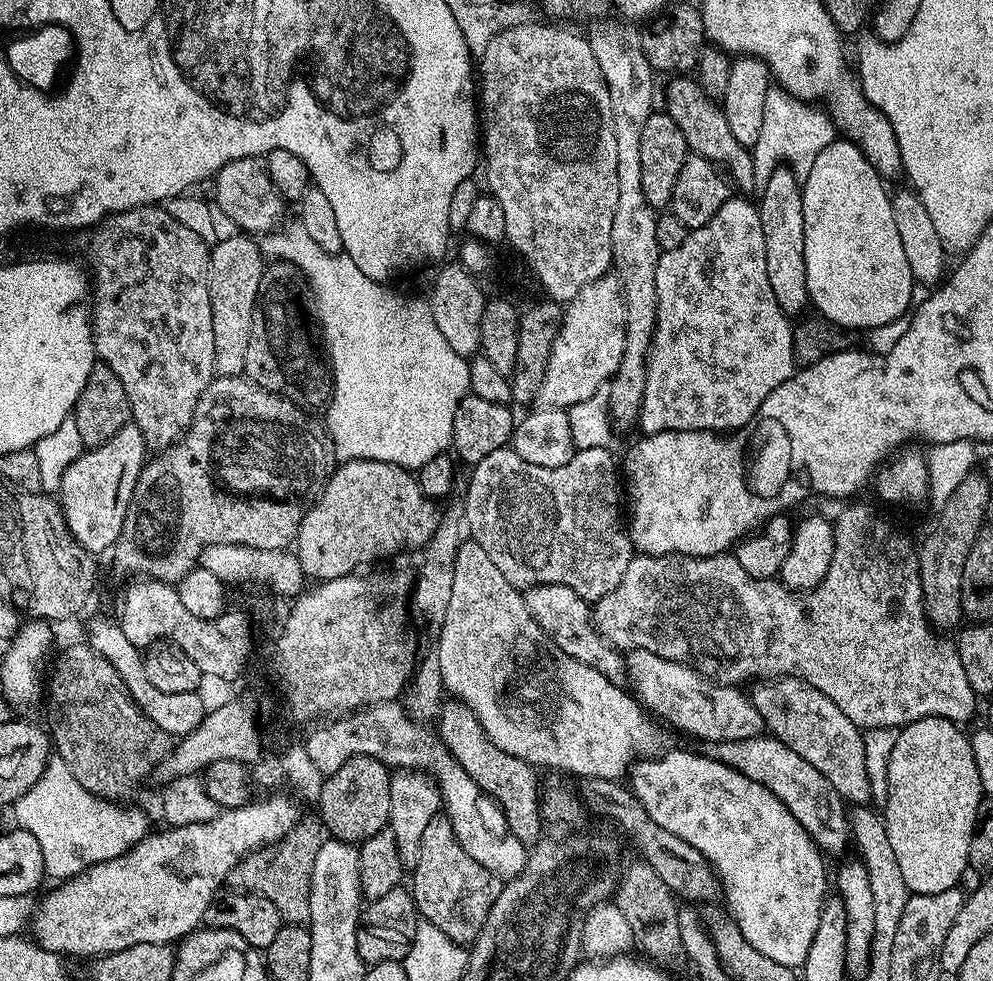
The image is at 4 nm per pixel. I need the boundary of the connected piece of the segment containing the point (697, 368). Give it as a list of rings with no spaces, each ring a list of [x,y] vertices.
[[[729,198],[726,203],[706,222],[706,226],[698,226],[689,231],[686,242],[674,250],[661,252],[656,263],[654,282],[658,290],[658,306],[656,307],[656,329],[652,335],[652,350],[648,354],[646,370],[646,388],[642,394],[640,419],[638,428],[644,434],[659,432],[677,432],[678,430],[694,430],[695,432],[731,433],[733,430],[744,430],[751,425],[756,412],[766,402],[766,398],[782,382],[786,382],[797,371],[798,365],[792,353],[792,329],[790,318],[778,306],[778,298],[774,298],[774,290],[770,290],[770,277],[766,275],[766,234],[762,234],[762,218],[760,209],[751,199]]]

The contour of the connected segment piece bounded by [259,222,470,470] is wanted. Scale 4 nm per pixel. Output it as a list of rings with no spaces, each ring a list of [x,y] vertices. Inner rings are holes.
[[[299,222],[287,224],[285,223],[283,226],[267,233],[259,241],[260,250],[265,257],[272,260],[285,260],[293,264],[304,275],[305,280],[308,281],[311,295],[314,297],[314,312],[318,317],[318,328],[321,333],[324,331],[322,344],[326,349],[326,355],[332,366],[332,403],[326,409],[326,415],[328,415],[326,431],[330,437],[330,444],[334,449],[335,455],[337,452],[341,461],[377,460],[378,462],[397,464],[409,470],[418,470],[423,464],[430,462],[430,458],[447,453],[453,447],[452,431],[454,430],[455,411],[464,396],[469,395],[470,370],[468,369],[468,360],[463,356],[454,354],[454,349],[450,347],[450,342],[446,342],[446,337],[442,335],[442,330],[438,330],[438,322],[434,322],[431,303],[427,299],[411,300],[408,296],[399,296],[392,289],[392,286],[387,283],[374,278],[366,278],[366,274],[362,274],[362,270],[358,270],[358,266],[354,266],[354,262],[348,256],[340,252],[327,252],[321,246],[318,246]]]

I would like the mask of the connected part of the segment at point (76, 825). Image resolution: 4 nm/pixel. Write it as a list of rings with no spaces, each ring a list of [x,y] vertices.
[[[53,754],[48,757],[46,770],[42,770],[38,782],[34,782],[34,786],[30,786],[30,790],[26,790],[26,794],[22,794],[22,798],[11,805],[10,812],[16,815],[15,823],[34,834],[34,839],[38,841],[38,846],[42,849],[45,877],[52,879],[53,876],[53,881],[63,882],[98,862],[129,852],[143,836],[148,835],[150,825],[147,814],[140,808],[124,807],[128,806],[90,794],[90,790],[86,790],[86,786],[82,786],[82,782],[78,782],[74,774],[70,774],[70,766],[66,766],[60,756]]]

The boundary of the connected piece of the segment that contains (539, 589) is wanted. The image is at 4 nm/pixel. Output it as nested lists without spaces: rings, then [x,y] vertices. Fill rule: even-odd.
[[[536,584],[523,593],[526,610],[542,626],[542,630],[570,658],[578,658],[578,662],[586,662],[586,666],[594,666],[598,674],[610,678],[610,682],[623,685],[626,680],[626,660],[621,649],[617,648],[607,636],[603,636],[592,622],[592,608],[589,601],[583,600],[570,586],[557,584]]]

